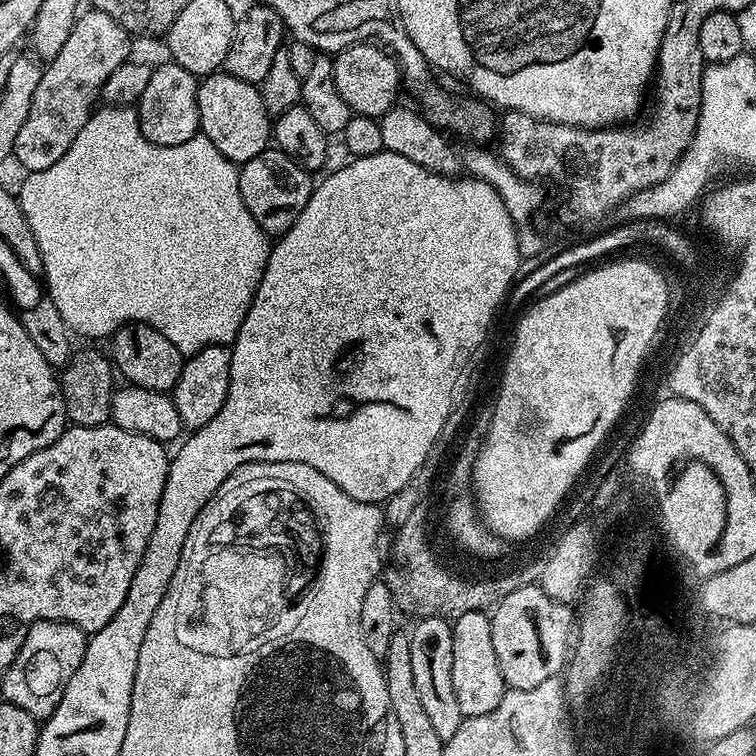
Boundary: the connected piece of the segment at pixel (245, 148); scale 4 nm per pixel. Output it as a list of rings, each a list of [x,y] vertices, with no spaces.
[[[223,70],[214,71],[198,83],[198,112],[202,135],[214,142],[233,164],[245,164],[250,158],[258,158],[258,154],[269,151],[274,120],[268,115],[257,85],[242,82],[242,78],[234,78]]]

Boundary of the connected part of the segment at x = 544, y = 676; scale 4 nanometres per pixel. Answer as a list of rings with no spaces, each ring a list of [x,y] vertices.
[[[527,582],[520,589],[514,590],[513,593],[507,594],[502,598],[500,603],[491,609],[492,625],[490,626],[490,634],[494,637],[494,658],[498,658],[498,670],[502,670],[502,678],[508,688],[517,688],[518,690],[534,690],[534,686],[538,686],[542,682],[559,677],[565,670],[566,661],[570,656],[570,637],[574,632],[574,612],[571,607],[562,602],[558,602],[554,598],[547,596],[542,589],[535,583]]]

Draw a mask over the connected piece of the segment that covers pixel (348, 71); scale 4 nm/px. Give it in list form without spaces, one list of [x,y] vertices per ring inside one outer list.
[[[375,42],[352,44],[349,48],[335,53],[334,86],[338,86],[338,94],[342,94],[342,102],[350,106],[353,114],[358,116],[381,117],[397,107],[396,95],[402,92],[400,67],[395,56],[389,54]]]

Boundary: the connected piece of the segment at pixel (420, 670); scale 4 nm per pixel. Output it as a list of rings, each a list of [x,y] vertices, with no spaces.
[[[426,617],[417,619],[416,625],[410,628],[408,641],[410,642],[410,670],[414,670],[414,686],[418,686],[418,699],[426,709],[434,731],[438,738],[444,741],[454,738],[458,726],[464,721],[464,715],[458,710],[458,698],[454,694],[454,638],[452,637],[452,625],[442,617]]]

